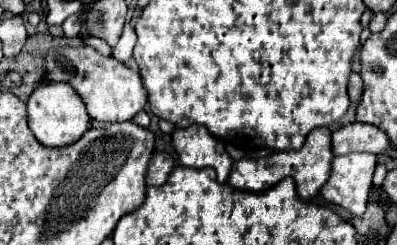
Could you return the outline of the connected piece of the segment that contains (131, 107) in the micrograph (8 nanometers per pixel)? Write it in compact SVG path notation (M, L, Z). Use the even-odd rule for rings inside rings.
M51 47L45 53L45 81L49 83L69 83L83 99L87 113L95 121L119 123L131 121L147 105L147 93L141 75L115 57L103 57L95 49L81 47Z

